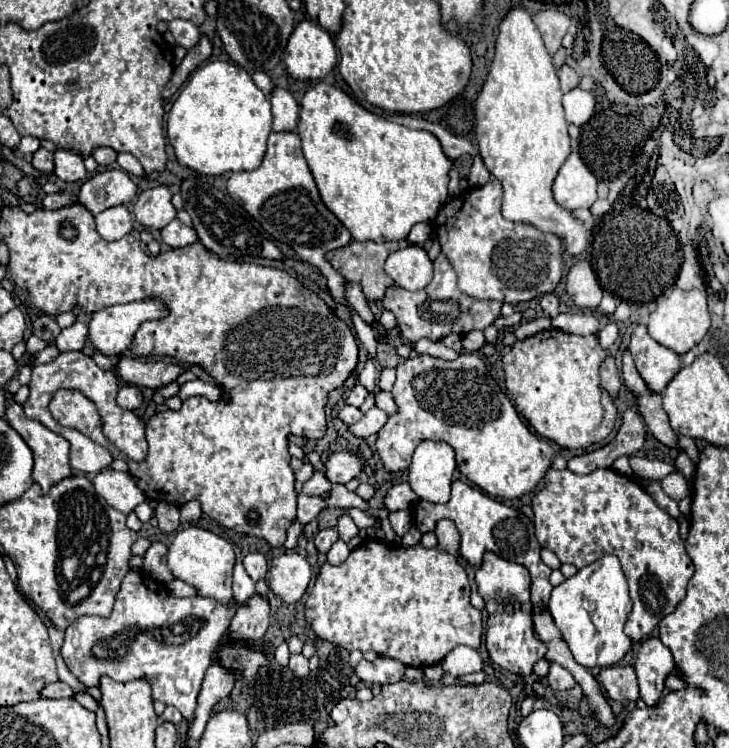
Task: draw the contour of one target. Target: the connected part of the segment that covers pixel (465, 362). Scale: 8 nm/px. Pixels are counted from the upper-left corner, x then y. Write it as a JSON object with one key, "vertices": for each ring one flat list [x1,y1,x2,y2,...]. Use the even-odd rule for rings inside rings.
{"vertices":[[462,352,452,362,422,354,422,356,406,358,402,364,398,364,396,372,398,378,392,392,398,404,398,414,388,418,384,428,378,432,378,440,376,440,376,448,380,452,380,460,384,462,386,470,392,472,406,470,410,466,418,442,444,440,454,448,456,464,462,476,466,476,472,484,480,486,490,496,518,500,528,492,532,492,538,486,538,482,544,478,548,468,552,466,554,448,544,438,532,434,528,426,522,424,516,408,512,406,508,396,500,392,500,386,494,382,484,362,476,354]]}

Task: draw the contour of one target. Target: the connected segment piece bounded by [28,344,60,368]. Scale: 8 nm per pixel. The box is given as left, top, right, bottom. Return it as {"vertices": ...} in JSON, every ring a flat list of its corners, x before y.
{"vertices":[[50,344,50,346,46,346,44,350,40,350,40,352,36,352,36,354,32,356,32,360,30,360,28,366,34,368,34,366,40,366,40,364,48,364,48,362,52,362,58,354,60,354,60,352,56,350,56,346]]}

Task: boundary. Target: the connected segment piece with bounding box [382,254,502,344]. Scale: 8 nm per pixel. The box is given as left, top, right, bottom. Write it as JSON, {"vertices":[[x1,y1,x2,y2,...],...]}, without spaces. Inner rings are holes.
{"vertices":[[438,254,438,258,434,260,434,278,424,290,406,292,404,288,390,286,386,290,382,304,386,310,394,312,394,316,398,320,398,328,402,330,404,340,410,344,414,344,422,338,442,340,448,334,464,336,470,330,484,330,486,326,490,326,496,320,496,316,500,316,500,308,502,308,500,302,476,300,476,298,470,298,464,292,460,292,456,286,456,272,452,270,452,266,444,254]]}

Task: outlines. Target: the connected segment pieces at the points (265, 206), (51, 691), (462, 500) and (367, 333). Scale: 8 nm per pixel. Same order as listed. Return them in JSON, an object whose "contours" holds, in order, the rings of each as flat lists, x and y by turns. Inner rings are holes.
{"contours":[[[272,132,262,164,252,172,234,172,228,178,228,194,234,200,242,202,242,208,254,220,258,220,270,236,274,236,282,244,292,246,302,260,318,266,318,270,328,280,332,298,340,304,346,304,344,282,336,278,336,270,326,260,326,252,346,246,350,242,350,232,324,206,310,168,306,166,300,138,296,132]],[[58,680,54,684,44,686,44,690,40,690,40,696,42,698,72,698,72,688]],[[456,480,456,482,452,482,452,498,446,504,432,504,432,502,420,500,414,508,414,514,416,514,416,526,420,532,432,532,440,518,454,520,460,530,460,536,462,536,460,556,472,566,480,566,482,554,488,550,498,554,500,558,526,566,532,576,532,604,534,604,534,608,546,608,550,592,552,592,552,584,548,582,552,568,542,564,540,544,534,536,534,524,522,512,516,512,510,506,504,506,502,502,492,500,490,496,468,486,462,480]],[[352,312,352,320,354,320,354,328,356,328,356,334,358,334,358,338,362,340,362,344,366,346,366,350,368,350,368,354,370,354,370,358,376,354,376,338,374,338,374,330,356,314,356,312]]]}

